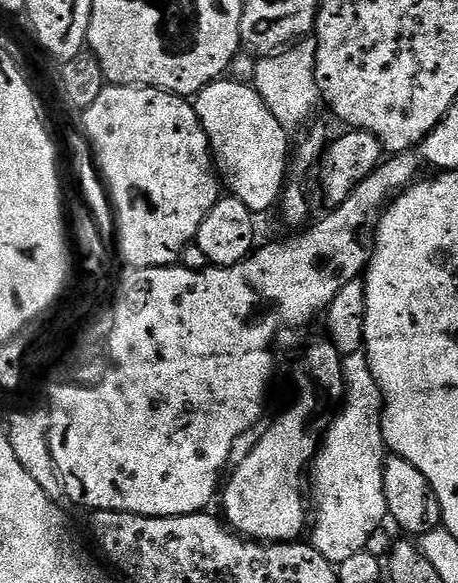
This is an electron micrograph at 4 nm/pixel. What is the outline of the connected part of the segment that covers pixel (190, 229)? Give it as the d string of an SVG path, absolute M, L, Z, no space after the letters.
M106 85L102 93L96 98L95 103L83 112L84 138L93 136L93 142L97 143L98 154L101 154L102 166L113 185L116 195L118 211L121 215L122 243L125 244L125 256L130 268L146 267L148 263L154 263L156 267L172 267L182 258L185 248L196 240L199 227L203 225L203 219L207 213L222 198L223 187L219 182L219 176L215 170L213 153L209 149L209 138L203 129L203 125L197 116L197 108L188 98L180 95L172 95L170 91L161 91L158 87L119 87Z

